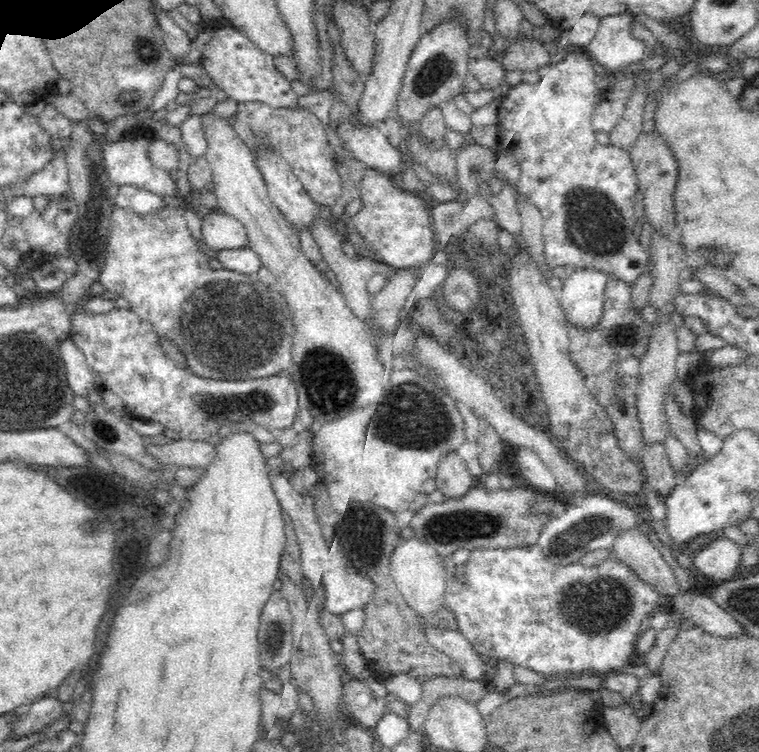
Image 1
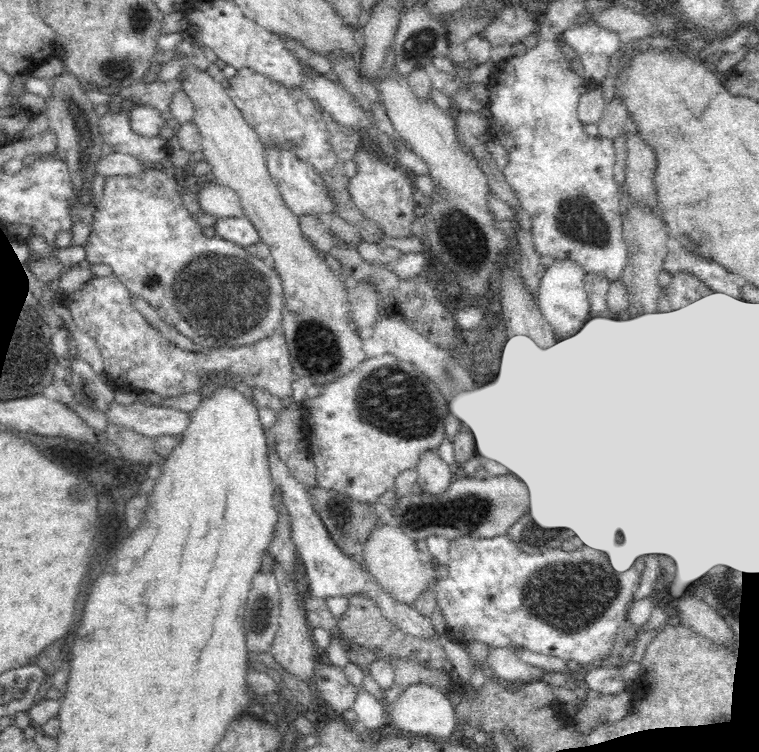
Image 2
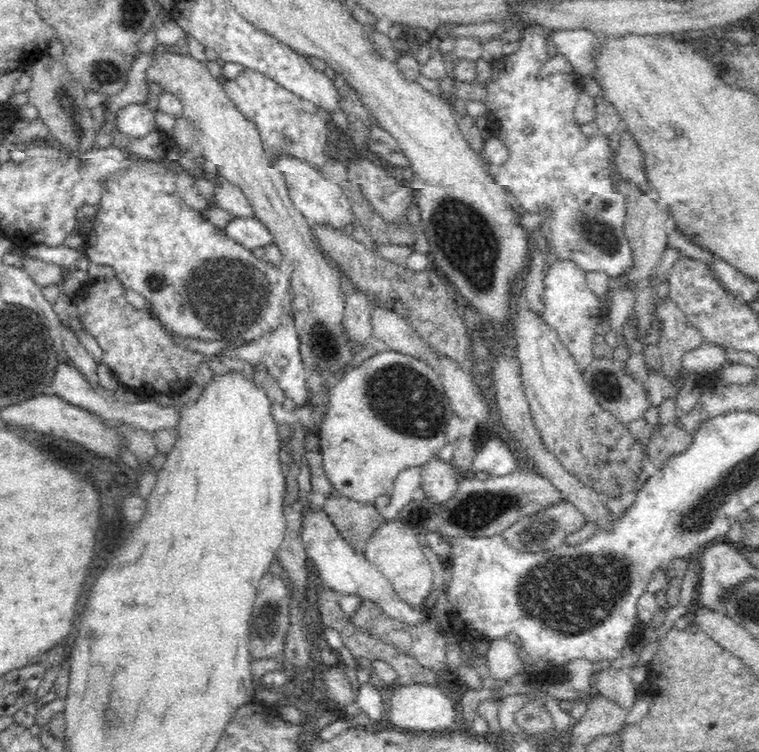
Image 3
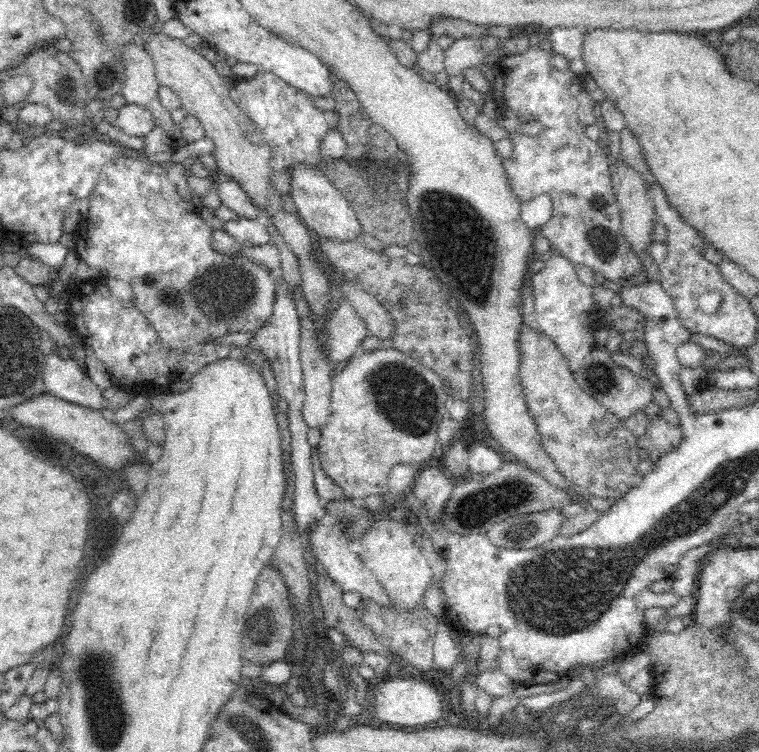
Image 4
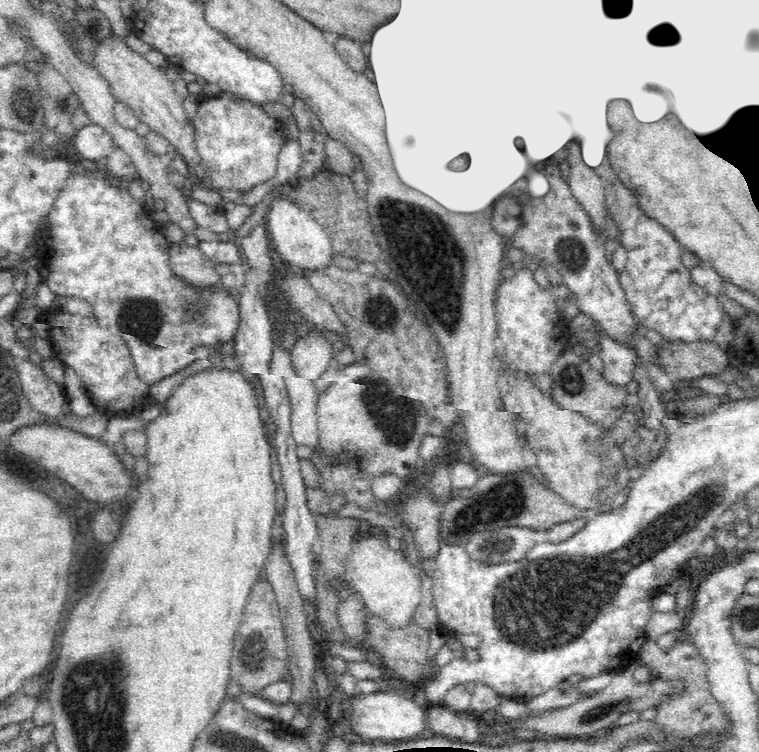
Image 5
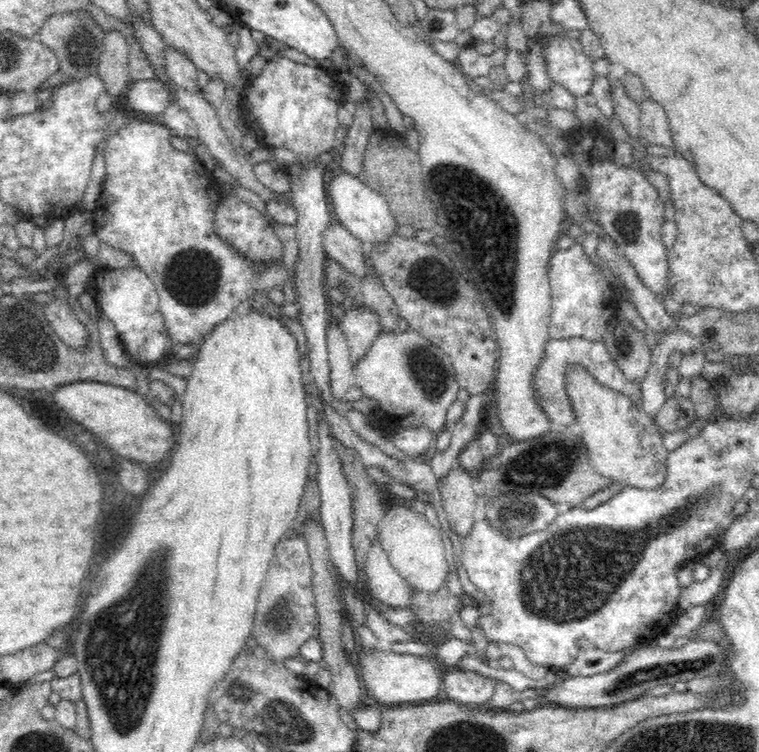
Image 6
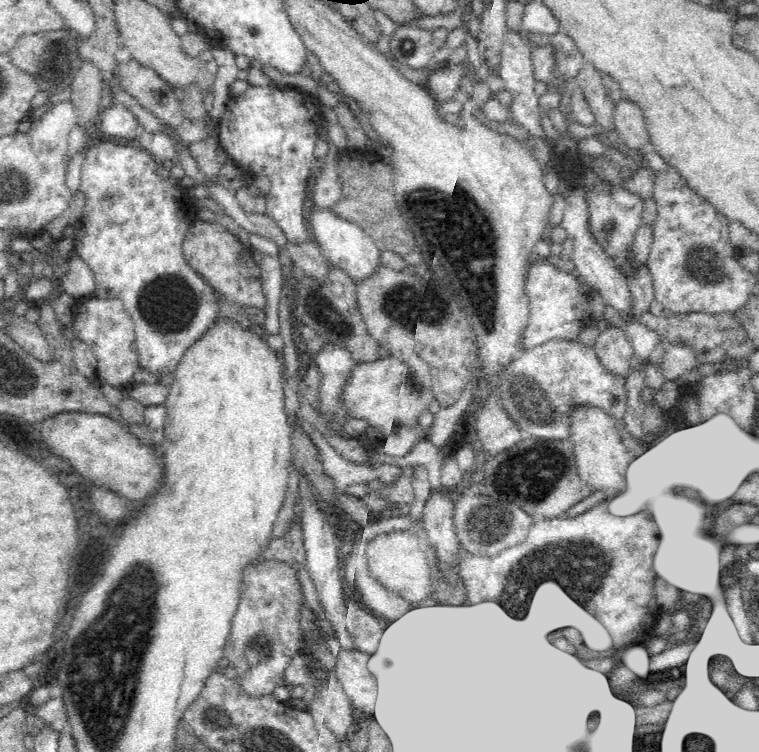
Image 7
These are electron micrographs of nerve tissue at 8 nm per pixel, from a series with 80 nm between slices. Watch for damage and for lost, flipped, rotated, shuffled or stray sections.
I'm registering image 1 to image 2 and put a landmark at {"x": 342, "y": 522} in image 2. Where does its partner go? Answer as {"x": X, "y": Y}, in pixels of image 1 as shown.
{"x": 363, "y": 534}

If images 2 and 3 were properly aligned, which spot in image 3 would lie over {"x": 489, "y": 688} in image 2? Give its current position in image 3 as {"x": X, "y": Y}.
{"x": 494, "y": 689}

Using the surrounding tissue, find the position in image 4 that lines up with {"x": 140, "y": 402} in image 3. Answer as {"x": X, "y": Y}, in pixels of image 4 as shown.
{"x": 135, "y": 401}

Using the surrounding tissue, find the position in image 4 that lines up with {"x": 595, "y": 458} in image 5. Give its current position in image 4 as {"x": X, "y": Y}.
{"x": 609, "y": 447}

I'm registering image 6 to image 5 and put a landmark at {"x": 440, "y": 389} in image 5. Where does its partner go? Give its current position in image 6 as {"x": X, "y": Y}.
{"x": 490, "y": 358}

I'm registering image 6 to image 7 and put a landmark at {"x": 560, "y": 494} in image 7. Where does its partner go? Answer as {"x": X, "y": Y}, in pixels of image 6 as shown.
{"x": 578, "y": 484}

